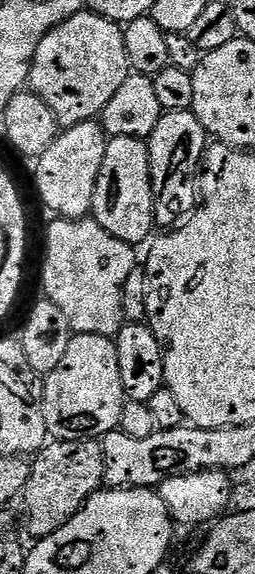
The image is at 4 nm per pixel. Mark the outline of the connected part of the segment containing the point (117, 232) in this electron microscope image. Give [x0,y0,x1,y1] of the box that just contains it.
[91,136,154,246]

